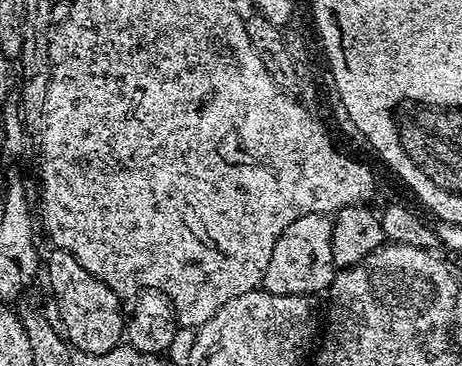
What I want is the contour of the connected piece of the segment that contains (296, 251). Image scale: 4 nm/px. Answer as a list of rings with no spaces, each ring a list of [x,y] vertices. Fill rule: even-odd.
[[[304,215],[287,229],[275,241],[275,249],[271,253],[271,261],[267,261],[264,290],[280,295],[316,296],[316,291],[328,292],[333,283],[335,268],[331,257],[331,229],[333,221],[329,215]]]

